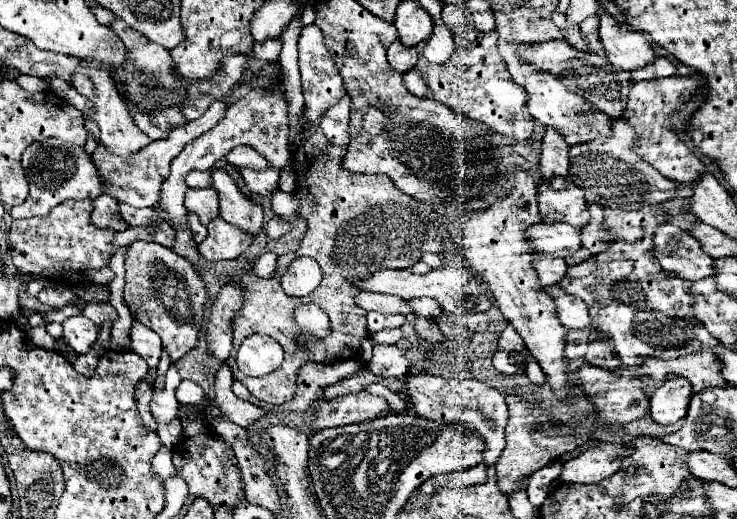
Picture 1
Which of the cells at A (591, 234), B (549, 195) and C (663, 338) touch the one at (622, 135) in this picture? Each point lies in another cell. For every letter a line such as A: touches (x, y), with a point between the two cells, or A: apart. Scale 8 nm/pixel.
A: touches (597, 204)
B: touches (579, 188)
C: touches (612, 207)

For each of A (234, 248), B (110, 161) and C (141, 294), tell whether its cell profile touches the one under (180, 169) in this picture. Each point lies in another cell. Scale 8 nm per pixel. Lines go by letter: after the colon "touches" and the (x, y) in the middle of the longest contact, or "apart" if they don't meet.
A: touches (197, 250)
B: touches (181, 151)
C: touches (184, 257)

